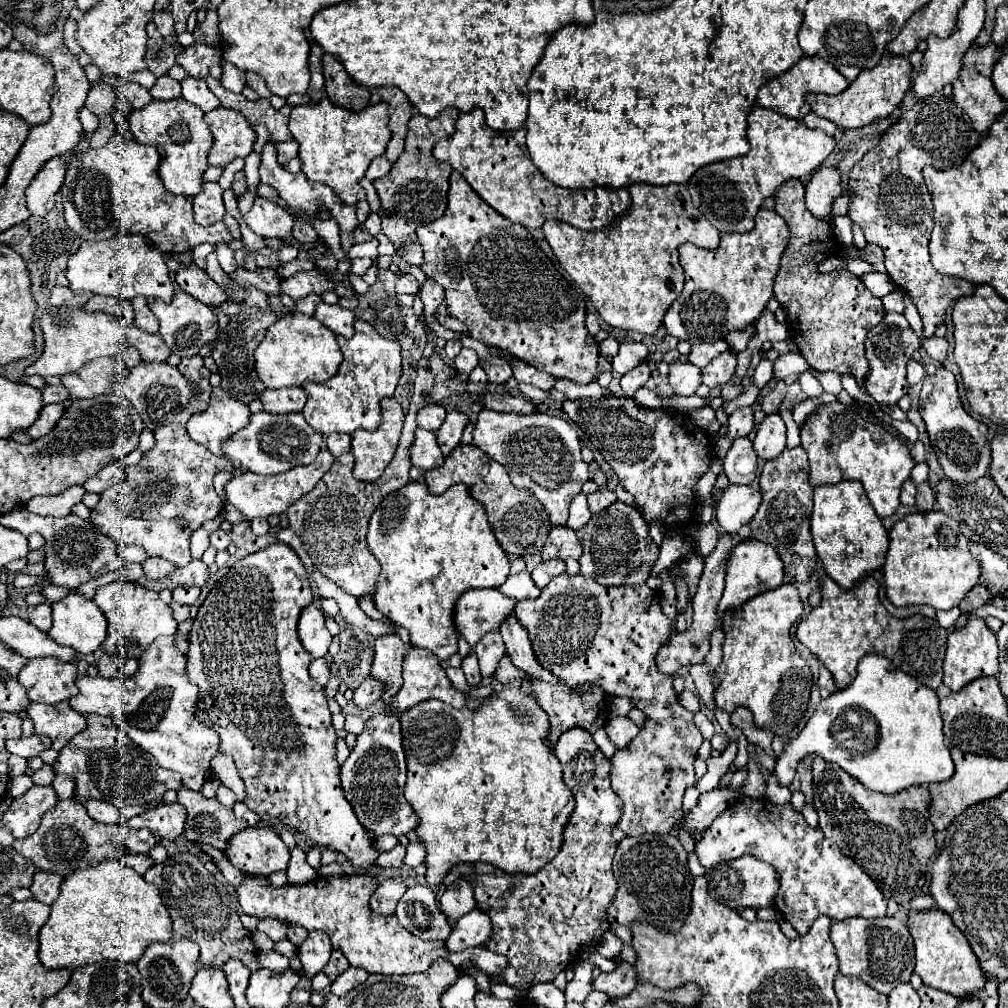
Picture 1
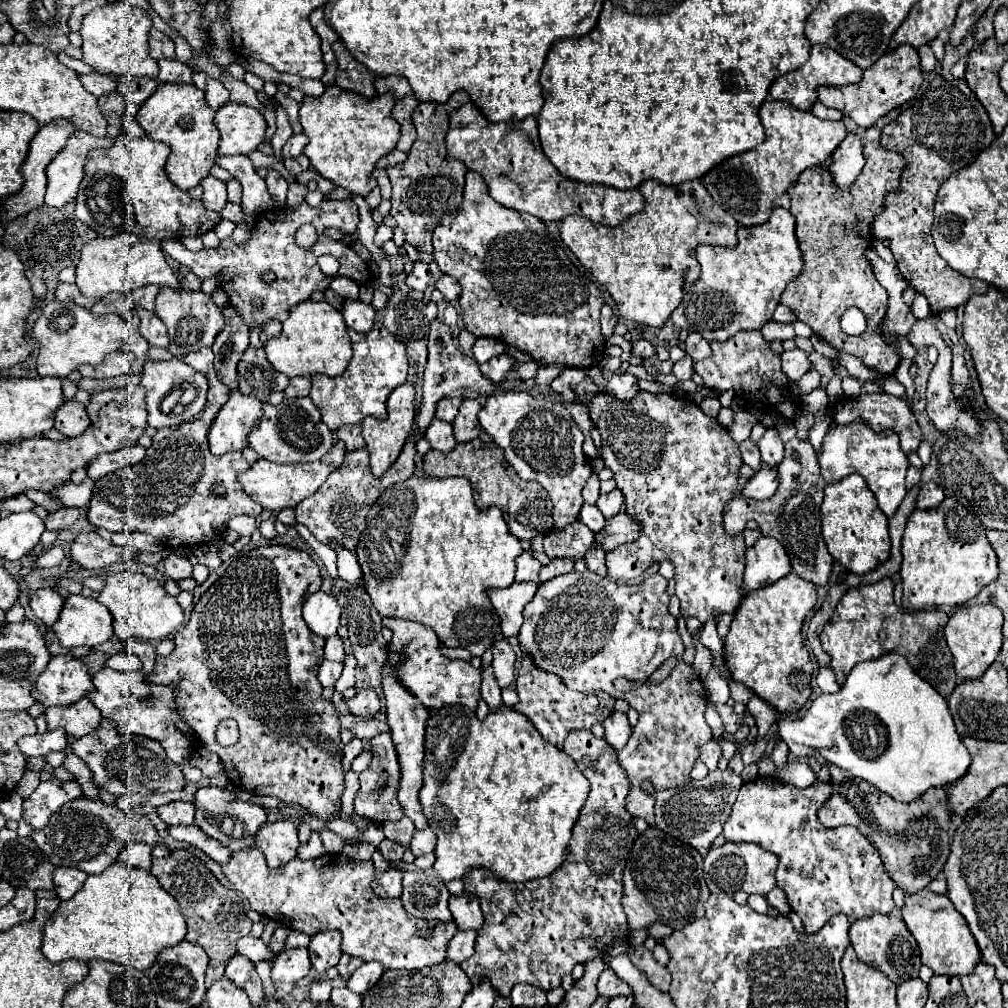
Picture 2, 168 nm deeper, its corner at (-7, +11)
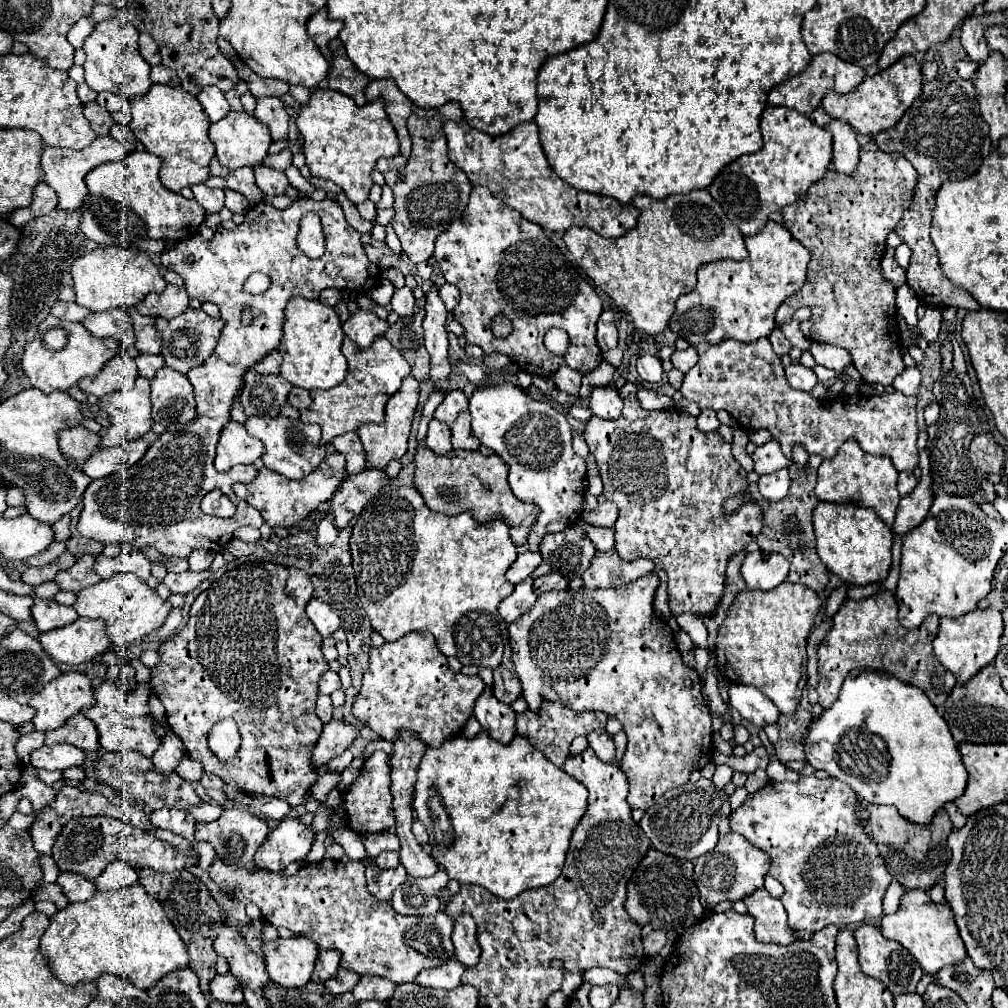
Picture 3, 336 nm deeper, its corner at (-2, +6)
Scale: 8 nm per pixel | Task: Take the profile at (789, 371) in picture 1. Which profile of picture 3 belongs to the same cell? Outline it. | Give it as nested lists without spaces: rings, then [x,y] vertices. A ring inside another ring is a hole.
[[[791,363],[789,367],[785,367],[785,375],[787,375],[789,385],[799,391],[811,391],[819,381],[817,375],[813,373],[813,369],[809,369],[801,363]]]

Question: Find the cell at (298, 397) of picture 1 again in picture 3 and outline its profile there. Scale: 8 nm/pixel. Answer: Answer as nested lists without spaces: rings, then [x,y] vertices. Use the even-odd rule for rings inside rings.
[[[291,389],[289,393],[289,403],[295,407],[295,409],[309,409],[311,405],[311,395],[307,389]]]

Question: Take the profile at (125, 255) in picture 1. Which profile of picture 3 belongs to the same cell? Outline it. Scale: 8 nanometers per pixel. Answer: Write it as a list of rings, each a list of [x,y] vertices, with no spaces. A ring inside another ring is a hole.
[[[103,247],[89,251],[71,267],[73,289],[77,303],[87,307],[91,313],[101,313],[115,307],[137,307],[147,293],[161,293],[165,289],[165,279],[159,267],[151,261],[145,251],[131,251],[121,247]]]

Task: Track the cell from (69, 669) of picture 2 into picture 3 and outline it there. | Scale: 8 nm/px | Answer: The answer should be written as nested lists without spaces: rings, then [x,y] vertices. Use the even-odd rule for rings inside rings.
[[[63,673],[61,679],[47,683],[29,705],[37,711],[33,725],[37,731],[53,731],[65,725],[67,719],[83,711],[85,707],[95,705],[93,687],[87,675],[81,673]]]

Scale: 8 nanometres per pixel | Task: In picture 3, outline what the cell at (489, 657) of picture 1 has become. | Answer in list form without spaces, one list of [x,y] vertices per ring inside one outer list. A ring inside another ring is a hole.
[[[501,665],[497,671],[493,671],[493,677],[495,677],[493,693],[501,703],[511,705],[513,701],[517,701],[521,697],[521,683],[509,669],[505,669]]]

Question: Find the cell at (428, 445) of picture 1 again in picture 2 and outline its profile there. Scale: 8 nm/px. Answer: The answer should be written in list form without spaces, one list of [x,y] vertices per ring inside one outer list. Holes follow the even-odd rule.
[[[438,418],[432,420],[432,424],[426,432],[426,440],[430,442],[432,450],[444,452],[444,454],[448,454],[456,446],[456,440],[452,436],[452,424],[448,424],[444,420],[438,420]]]

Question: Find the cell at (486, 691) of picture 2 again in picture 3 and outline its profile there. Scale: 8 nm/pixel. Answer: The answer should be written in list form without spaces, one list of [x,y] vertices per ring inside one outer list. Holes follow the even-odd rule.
[[[485,689],[475,703],[473,717],[481,723],[483,731],[487,731],[495,741],[509,745],[515,737],[515,711],[505,707],[505,703],[497,701],[491,689]]]

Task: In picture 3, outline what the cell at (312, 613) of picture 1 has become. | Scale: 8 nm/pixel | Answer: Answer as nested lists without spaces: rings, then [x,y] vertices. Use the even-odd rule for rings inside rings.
[[[315,597],[307,603],[307,615],[309,615],[311,623],[315,625],[315,629],[323,637],[333,635],[341,625],[341,619],[337,617],[337,613],[333,613],[333,609],[327,603],[323,603],[323,601],[315,599]]]

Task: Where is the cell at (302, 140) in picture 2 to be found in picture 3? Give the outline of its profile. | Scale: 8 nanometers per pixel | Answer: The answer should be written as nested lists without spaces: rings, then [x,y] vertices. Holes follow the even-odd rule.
[[[283,149],[277,155],[267,155],[267,159],[263,161],[263,165],[275,167],[275,169],[283,169],[283,167],[289,167],[291,165],[291,157],[293,157],[293,153],[289,149]]]

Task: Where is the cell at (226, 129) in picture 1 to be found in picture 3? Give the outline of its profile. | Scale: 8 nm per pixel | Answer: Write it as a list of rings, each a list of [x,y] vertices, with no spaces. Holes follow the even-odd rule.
[[[231,111],[225,119],[211,125],[209,139],[213,141],[213,145],[217,149],[219,163],[223,167],[227,167],[229,171],[235,171],[239,167],[255,167],[257,163],[261,163],[265,159],[269,145],[273,143],[271,135],[269,135],[269,127],[265,123],[257,121],[255,117],[251,117],[247,113],[235,113],[235,111]]]

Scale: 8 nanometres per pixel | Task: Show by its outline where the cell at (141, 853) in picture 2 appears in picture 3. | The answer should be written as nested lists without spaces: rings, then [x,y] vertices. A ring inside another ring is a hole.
[[[113,861],[105,873],[101,873],[95,879],[95,885],[99,891],[121,891],[137,881],[137,873],[133,867],[129,867],[123,861]]]

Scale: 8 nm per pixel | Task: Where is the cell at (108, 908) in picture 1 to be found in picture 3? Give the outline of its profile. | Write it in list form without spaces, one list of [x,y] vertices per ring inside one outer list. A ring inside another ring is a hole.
[[[131,885],[119,893],[97,891],[93,899],[69,903],[63,911],[57,911],[41,937],[41,953],[49,959],[53,973],[73,987],[113,973],[147,991],[167,973],[185,969],[189,963],[187,945],[167,919],[161,903],[147,895],[141,885]]]

